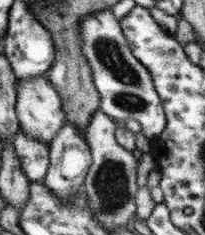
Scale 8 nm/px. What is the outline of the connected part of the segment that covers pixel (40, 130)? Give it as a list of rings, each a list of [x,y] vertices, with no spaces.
[[[45,74],[33,76],[33,78],[23,78],[16,84],[17,102],[16,116],[27,138],[35,142],[43,142],[49,146],[60,133],[62,126],[68,121],[65,109],[62,107],[62,98],[57,92],[57,88],[50,83]]]

